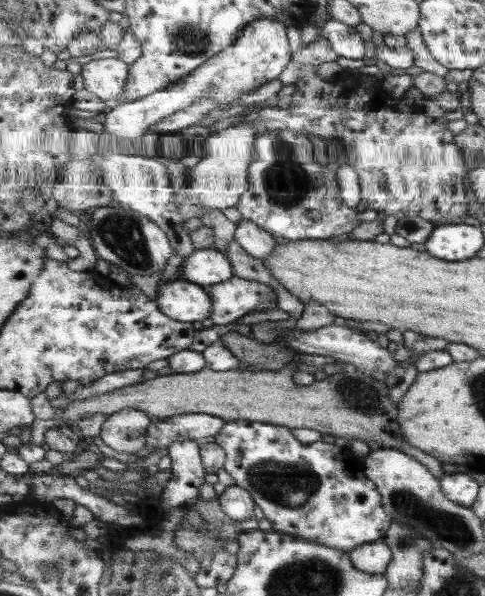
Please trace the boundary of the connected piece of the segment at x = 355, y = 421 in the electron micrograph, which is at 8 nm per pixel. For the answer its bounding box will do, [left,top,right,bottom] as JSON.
[55,367,405,448]

